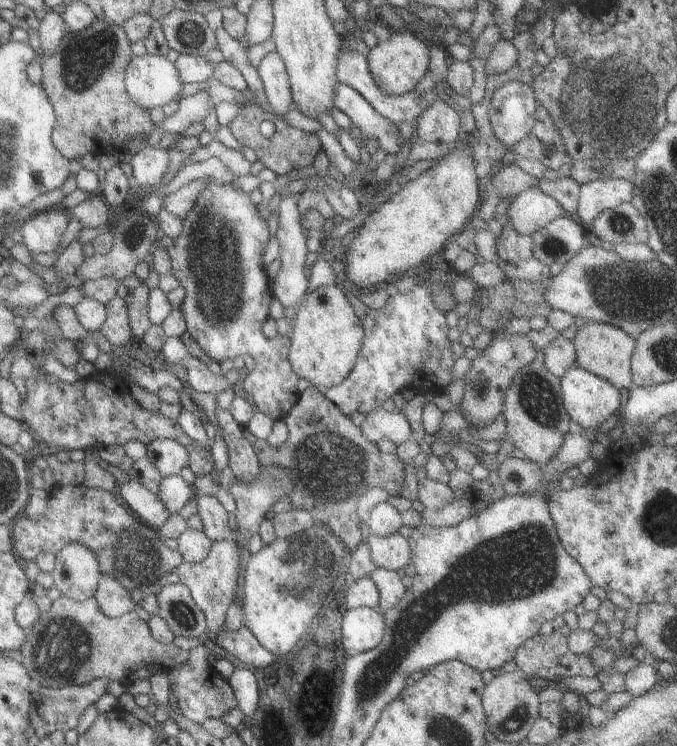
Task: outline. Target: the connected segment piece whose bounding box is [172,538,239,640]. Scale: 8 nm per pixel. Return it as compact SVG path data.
M232 538L211 541L207 556L198 563L181 561L172 572L177 574L179 583L187 587L193 602L199 607L205 618L206 630L204 638L213 639L224 623L225 613L234 600L234 589L238 574L239 556Z

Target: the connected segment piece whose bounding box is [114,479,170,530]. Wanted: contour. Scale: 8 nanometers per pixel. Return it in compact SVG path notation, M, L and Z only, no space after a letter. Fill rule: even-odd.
M135 480L116 482L116 495L125 507L145 526L157 530L170 517L155 493L143 488Z

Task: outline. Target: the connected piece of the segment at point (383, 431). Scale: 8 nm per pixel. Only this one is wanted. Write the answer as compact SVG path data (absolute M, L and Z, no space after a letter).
M382 407L364 414L364 421L360 424L361 436L367 442L391 440L393 444L411 440L412 430L400 411L387 412Z

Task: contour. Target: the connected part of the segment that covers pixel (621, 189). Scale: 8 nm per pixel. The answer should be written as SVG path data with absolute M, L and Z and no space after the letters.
M595 179L580 184L576 210L578 220L585 229L597 214L618 204L629 203L634 186L625 179Z

